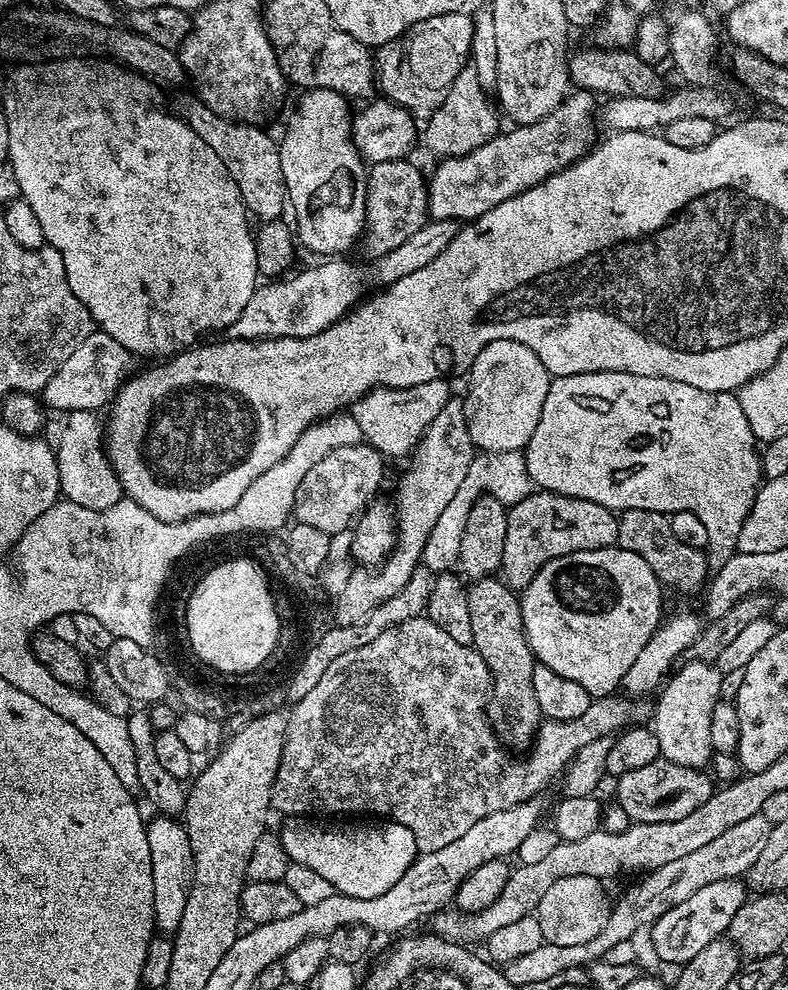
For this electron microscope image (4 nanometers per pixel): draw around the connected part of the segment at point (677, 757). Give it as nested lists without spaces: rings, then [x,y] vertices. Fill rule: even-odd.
[[[689,659],[687,663],[681,663],[659,689],[650,724],[658,738],[663,759],[678,766],[703,769],[714,755],[710,742],[710,716],[714,714],[716,701],[722,696],[722,673],[715,663],[707,660]]]

